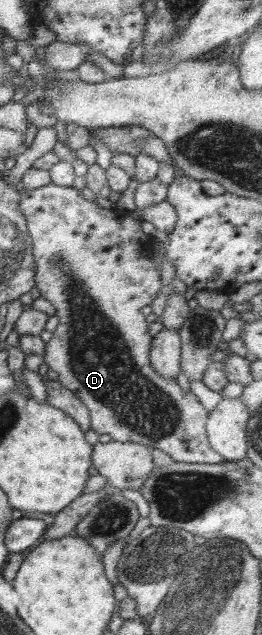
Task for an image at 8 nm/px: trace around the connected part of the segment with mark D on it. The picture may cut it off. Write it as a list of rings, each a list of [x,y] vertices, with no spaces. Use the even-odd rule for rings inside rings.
[[[50,182],[44,187],[36,189],[25,188],[21,191],[20,209],[22,215],[27,221],[27,230],[32,238],[33,259],[36,264],[35,285],[40,291],[40,297],[48,299],[56,308],[55,315],[58,316],[59,323],[56,329],[52,332],[52,338],[45,345],[45,354],[43,361],[45,364],[58,373],[59,382],[69,389],[86,407],[89,409],[91,419],[90,427],[98,434],[110,435],[114,441],[122,443],[132,442],[139,445],[144,445],[150,449],[158,449],[168,454],[174,462],[182,463],[202,463],[214,464],[216,462],[225,461],[216,451],[212,450],[207,438],[205,428],[209,411],[198,401],[198,398],[192,393],[187,392],[178,384],[177,380],[163,378],[150,363],[149,351],[153,337],[149,333],[149,322],[146,321],[146,311],[154,301],[154,298],[159,294],[159,291],[164,288],[161,280],[160,269],[153,262],[153,244],[154,237],[145,234],[140,229],[141,222],[132,219],[132,212],[123,209],[106,209],[99,207],[94,201],[84,199],[76,188],[56,185]],[[130,214],[130,221],[124,221],[124,217]]]

